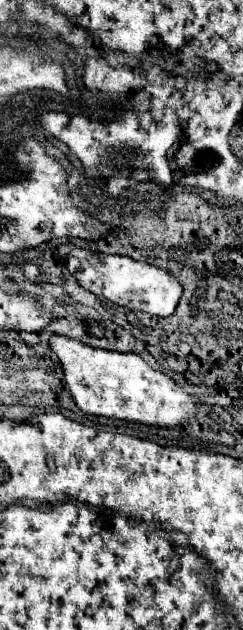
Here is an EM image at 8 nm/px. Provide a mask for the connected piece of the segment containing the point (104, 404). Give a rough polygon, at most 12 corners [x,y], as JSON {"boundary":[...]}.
{"boundary":[[52,336],[82,412],[178,428],[192,396],[138,354]]}

